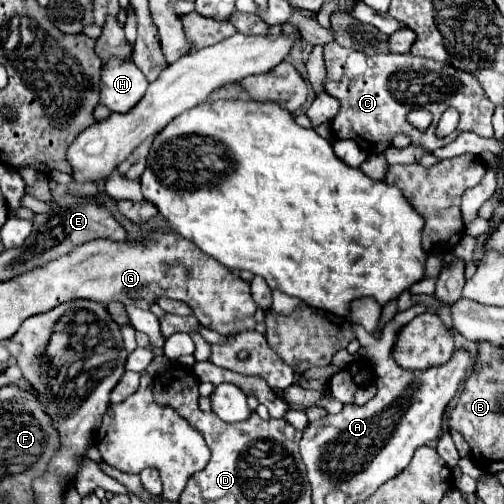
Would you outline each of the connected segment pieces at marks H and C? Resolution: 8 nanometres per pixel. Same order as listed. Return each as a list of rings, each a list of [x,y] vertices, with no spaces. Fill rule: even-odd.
[[[110,58],[102,66],[100,104],[108,106],[112,112],[132,110],[146,94],[146,88],[148,80],[132,60]]]
[[[336,42],[324,46],[324,62],[326,62],[324,90],[340,102],[340,110],[330,122],[332,132],[340,140],[354,138],[366,154],[382,154],[386,148],[390,148],[392,138],[398,132],[408,134],[414,144],[422,144],[428,150],[436,150],[450,144],[462,132],[474,132],[482,138],[494,136],[492,130],[494,106],[484,94],[480,82],[464,70],[456,70],[454,66],[448,66],[444,62],[432,62],[428,58],[418,58],[412,54],[366,56],[356,50],[342,48]],[[426,104],[434,120],[426,132],[420,132],[408,124],[406,114],[410,110],[420,110]],[[448,108],[458,110],[460,124],[454,130],[454,134],[438,138],[436,126],[440,116]]]

